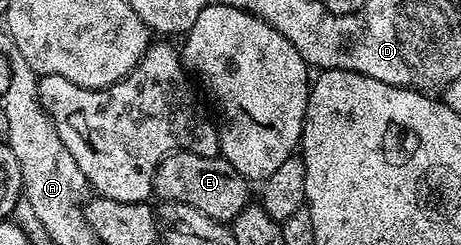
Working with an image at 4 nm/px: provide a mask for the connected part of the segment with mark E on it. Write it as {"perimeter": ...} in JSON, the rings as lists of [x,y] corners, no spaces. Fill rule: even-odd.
{"perimeter":[[[189,151],[170,153],[162,160],[154,176],[155,198],[169,203],[188,203],[188,207],[196,207],[196,211],[204,211],[208,219],[216,219],[223,223],[233,222],[244,207],[251,204],[251,182],[247,181],[232,163],[228,163],[220,155],[217,157],[201,157]]]}

